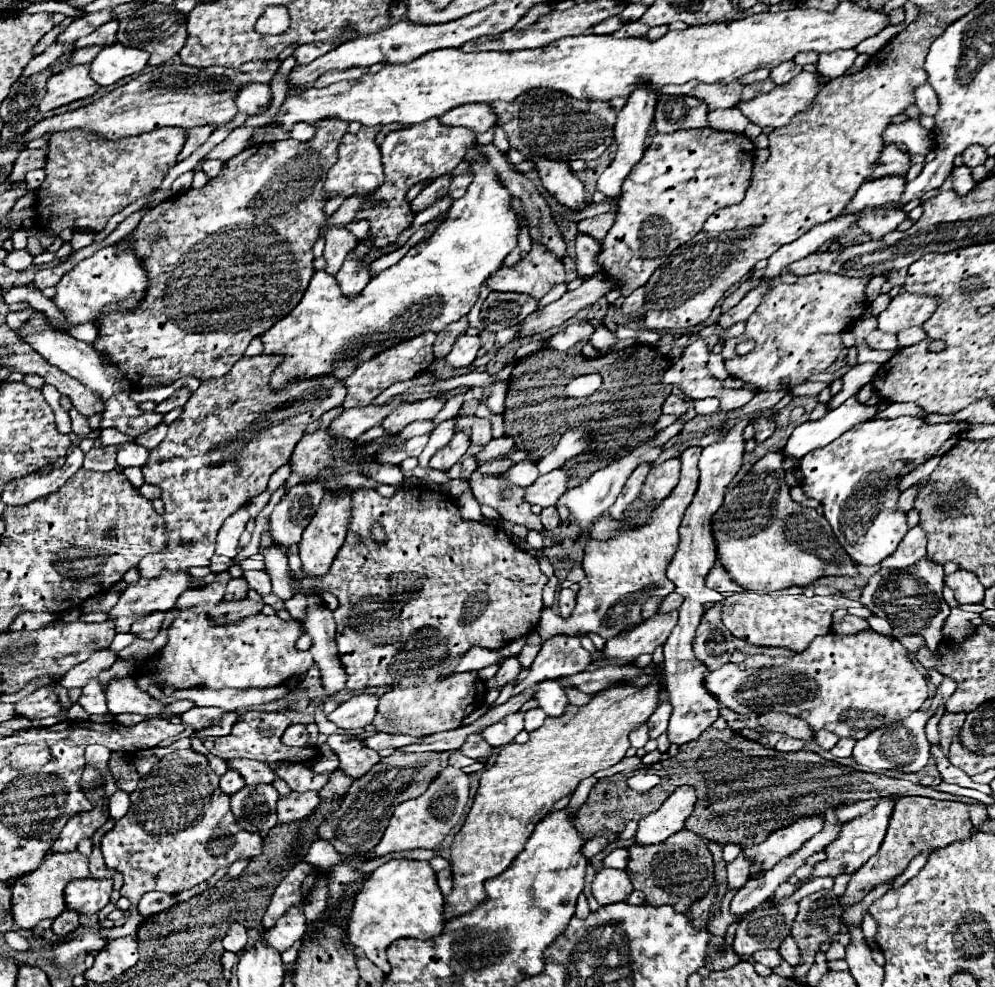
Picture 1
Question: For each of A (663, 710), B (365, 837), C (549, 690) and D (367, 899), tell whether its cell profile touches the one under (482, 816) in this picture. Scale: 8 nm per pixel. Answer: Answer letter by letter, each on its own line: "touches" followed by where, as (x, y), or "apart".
A: touches (654, 709)
B: apart
C: touches (559, 715)
D: touches (443, 909)

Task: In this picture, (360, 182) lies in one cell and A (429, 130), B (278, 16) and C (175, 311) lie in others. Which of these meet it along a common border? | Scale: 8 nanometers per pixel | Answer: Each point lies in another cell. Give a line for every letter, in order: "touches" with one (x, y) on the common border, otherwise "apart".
A: touches (383, 174)
B: apart
C: touches (333, 165)

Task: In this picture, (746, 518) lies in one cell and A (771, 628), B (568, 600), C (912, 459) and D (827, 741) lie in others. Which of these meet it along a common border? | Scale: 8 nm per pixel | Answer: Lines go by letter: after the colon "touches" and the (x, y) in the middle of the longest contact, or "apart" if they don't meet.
A: touches (757, 591)
B: apart
C: touches (839, 541)
D: apart

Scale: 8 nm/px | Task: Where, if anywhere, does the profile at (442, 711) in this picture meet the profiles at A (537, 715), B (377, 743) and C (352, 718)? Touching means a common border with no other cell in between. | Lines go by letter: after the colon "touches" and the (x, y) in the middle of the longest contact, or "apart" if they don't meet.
A: apart
B: touches (392, 733)
C: touches (376, 709)

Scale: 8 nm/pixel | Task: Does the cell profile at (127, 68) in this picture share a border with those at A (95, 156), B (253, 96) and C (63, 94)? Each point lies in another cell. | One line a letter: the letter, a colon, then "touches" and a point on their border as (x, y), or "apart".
A: apart
B: apart
C: touches (92, 78)

